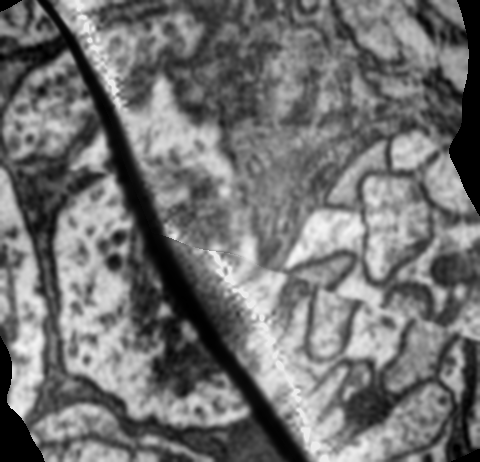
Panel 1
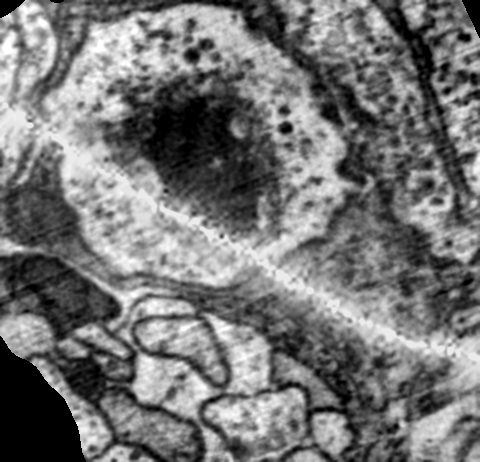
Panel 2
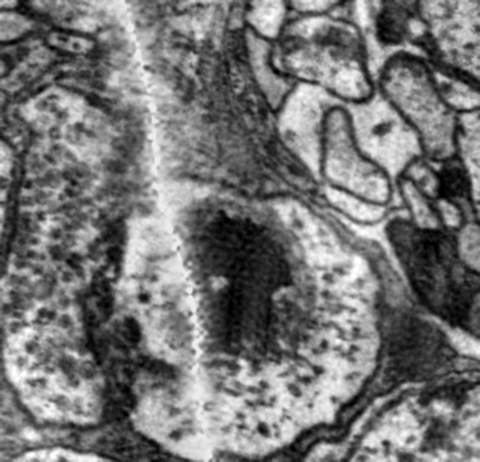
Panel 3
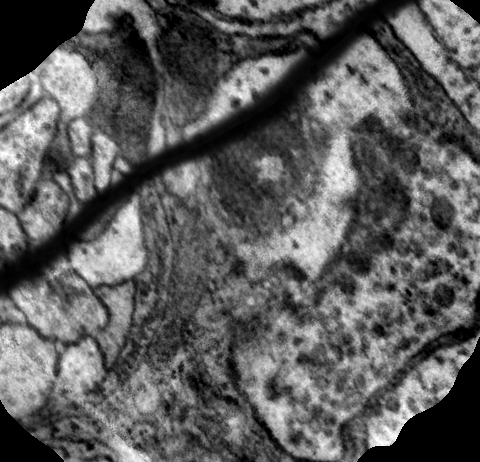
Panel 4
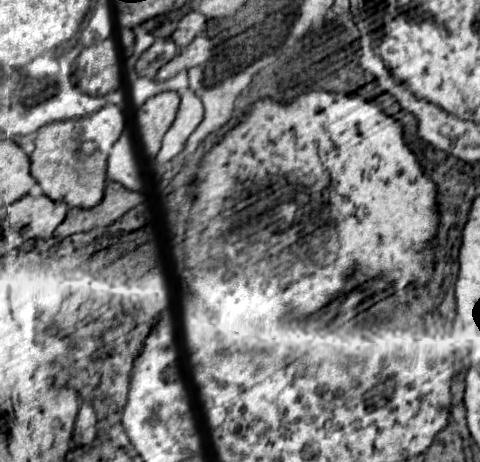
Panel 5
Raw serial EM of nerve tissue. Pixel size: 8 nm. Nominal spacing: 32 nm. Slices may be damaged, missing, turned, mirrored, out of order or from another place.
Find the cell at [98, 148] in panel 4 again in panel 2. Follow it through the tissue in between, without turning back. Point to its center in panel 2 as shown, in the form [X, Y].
[92, 332]

